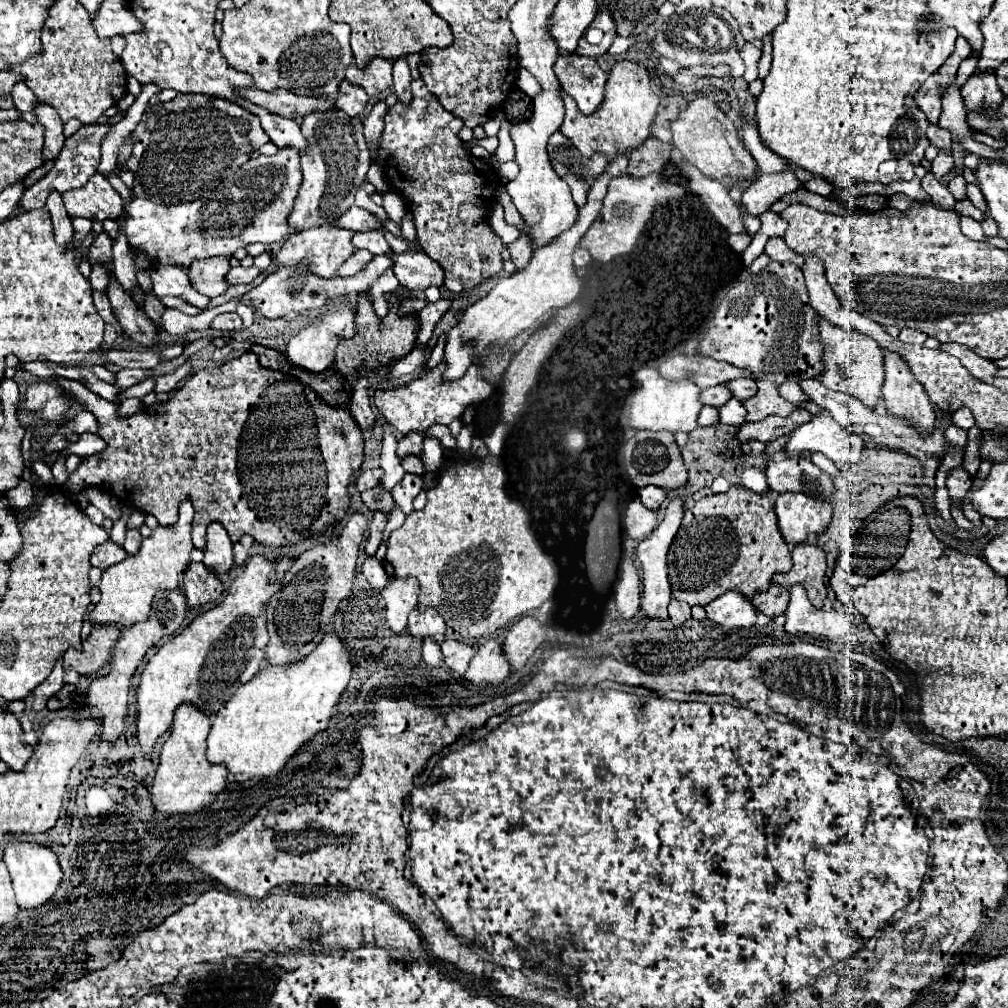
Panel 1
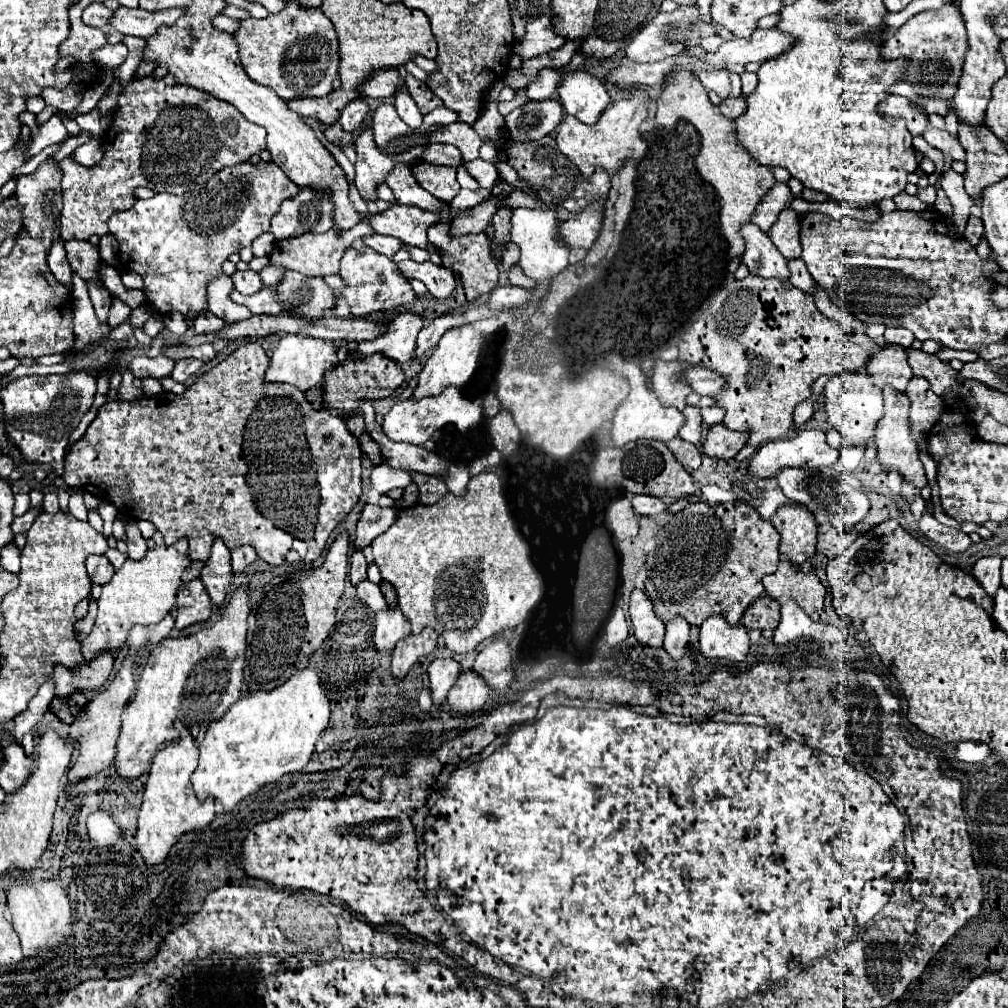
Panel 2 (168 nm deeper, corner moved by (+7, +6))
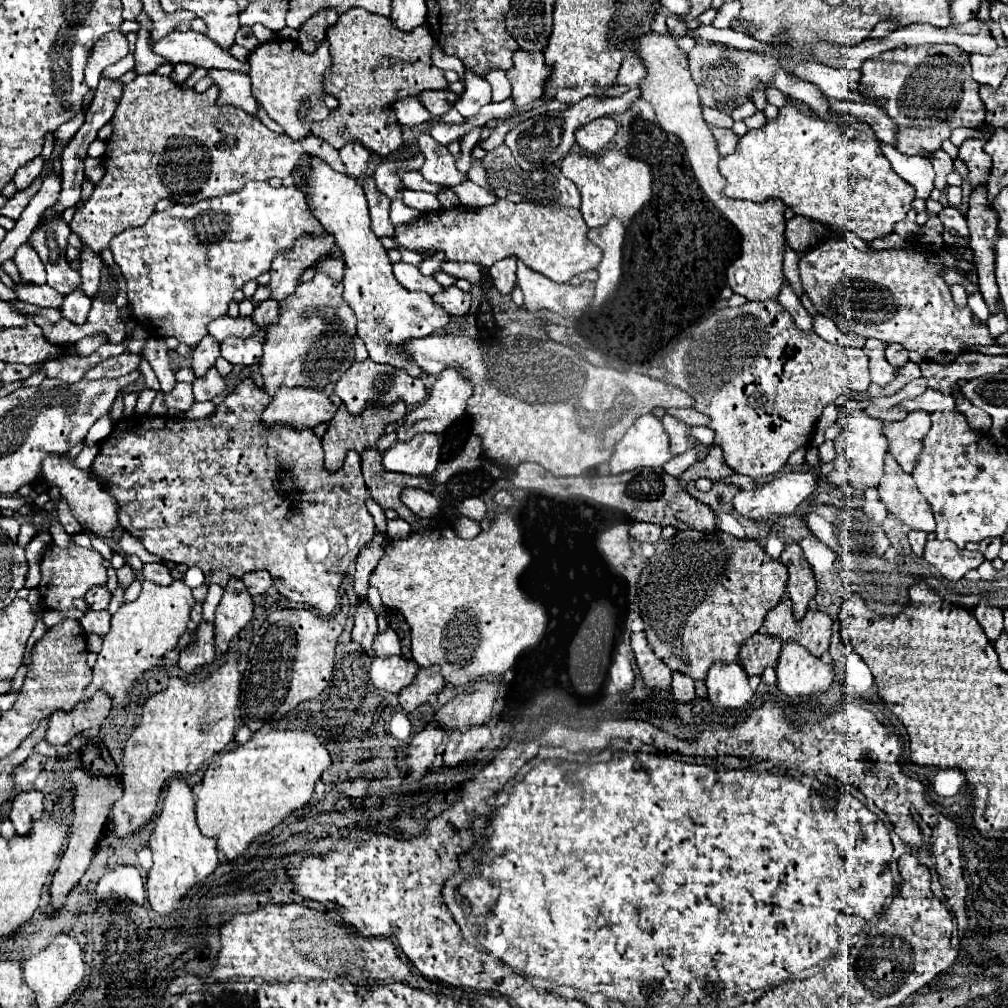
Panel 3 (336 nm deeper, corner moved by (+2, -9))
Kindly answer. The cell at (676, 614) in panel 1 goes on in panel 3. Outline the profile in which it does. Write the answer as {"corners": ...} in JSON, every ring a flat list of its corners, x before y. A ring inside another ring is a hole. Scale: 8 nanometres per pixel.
{"corners":[[676,672,672,678,672,696,674,696,674,702,682,702,682,704,692,702,694,700,694,680]]}

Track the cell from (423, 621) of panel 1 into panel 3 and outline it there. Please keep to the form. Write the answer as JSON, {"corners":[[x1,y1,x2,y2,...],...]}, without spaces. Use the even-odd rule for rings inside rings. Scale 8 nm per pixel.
{"corners":[[438,666,420,668,412,684,400,692,398,702,404,712,414,712,418,706,426,704,432,696,442,692,442,688,444,688,444,680,442,680]]}

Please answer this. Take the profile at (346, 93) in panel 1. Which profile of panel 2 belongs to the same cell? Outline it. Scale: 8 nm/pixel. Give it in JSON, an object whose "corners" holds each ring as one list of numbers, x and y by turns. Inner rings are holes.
{"corners":[[359,97,359,99,353,99,353,101,347,103,347,107,343,109,339,121,341,121,345,131,353,131,361,125,365,115,367,115,367,101,363,97]]}

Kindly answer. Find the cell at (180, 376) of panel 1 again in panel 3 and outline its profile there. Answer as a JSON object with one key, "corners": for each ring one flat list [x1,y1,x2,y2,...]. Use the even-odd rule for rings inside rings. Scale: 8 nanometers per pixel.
{"corners":[[212,368,212,372,206,374,202,380,196,380,192,386,194,386,194,396,198,402,214,400,216,396,220,396,226,390,226,382,218,374,216,368]]}

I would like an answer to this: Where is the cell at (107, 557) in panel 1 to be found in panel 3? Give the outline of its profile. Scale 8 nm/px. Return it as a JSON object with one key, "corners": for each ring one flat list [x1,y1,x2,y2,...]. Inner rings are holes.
{"corners":[[90,588,90,592,86,592,84,596,86,604,90,606,90,610,106,610,108,602,110,602,110,592,104,588]]}

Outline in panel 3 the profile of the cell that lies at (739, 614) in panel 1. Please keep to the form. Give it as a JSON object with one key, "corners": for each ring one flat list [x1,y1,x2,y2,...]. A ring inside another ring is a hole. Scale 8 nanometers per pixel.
{"corners":[[716,664,710,668,708,678,708,700,718,710,744,708,752,698,752,688,748,684,746,672,736,664]]}

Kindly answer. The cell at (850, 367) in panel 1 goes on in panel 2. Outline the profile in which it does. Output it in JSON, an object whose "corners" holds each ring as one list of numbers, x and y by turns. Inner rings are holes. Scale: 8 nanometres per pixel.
{"corners":[[851,371,851,373,837,373,825,385,825,411,833,427,843,435,843,447,853,445,867,445,873,437,873,429,883,413,883,395,881,389,873,383,873,377,867,371]]}

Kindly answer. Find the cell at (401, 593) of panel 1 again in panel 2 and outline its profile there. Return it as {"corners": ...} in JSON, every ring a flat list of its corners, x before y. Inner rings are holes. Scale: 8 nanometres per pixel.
{"corners":[[387,607,383,611,377,611,373,643,379,651,391,653,395,643,409,633,411,633,411,625,405,613,401,611,401,607]]}

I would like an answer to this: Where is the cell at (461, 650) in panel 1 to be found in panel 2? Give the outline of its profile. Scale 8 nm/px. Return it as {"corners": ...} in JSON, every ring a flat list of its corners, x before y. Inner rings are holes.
{"corners":[[435,657,427,669,429,673,429,681,431,681,431,693,433,693,433,701,439,705,445,701,449,689,455,683,457,673,461,671,459,661,451,659,451,657]]}

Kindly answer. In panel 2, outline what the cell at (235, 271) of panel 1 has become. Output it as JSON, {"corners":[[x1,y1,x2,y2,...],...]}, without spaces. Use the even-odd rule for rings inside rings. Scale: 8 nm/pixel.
{"corners":[[247,269,247,271,235,271,233,275,231,275,231,279,233,279,233,283,235,283,235,289,239,291,239,293,243,293,243,295,249,295,249,293,255,293,257,289,261,289,261,279,257,277,257,273,255,271,251,271,251,269]]}

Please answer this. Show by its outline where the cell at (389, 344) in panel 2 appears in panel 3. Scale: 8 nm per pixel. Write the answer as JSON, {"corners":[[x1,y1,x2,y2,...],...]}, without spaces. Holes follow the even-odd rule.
{"corners":[[368,358,364,362,352,364,352,368,334,386,334,394,344,402,352,416,360,416,368,406,386,406,398,400,406,402,406,406,416,406,426,398,426,388,422,380,412,380,412,376,406,376,406,372,400,368,394,368,390,364,374,364]]}

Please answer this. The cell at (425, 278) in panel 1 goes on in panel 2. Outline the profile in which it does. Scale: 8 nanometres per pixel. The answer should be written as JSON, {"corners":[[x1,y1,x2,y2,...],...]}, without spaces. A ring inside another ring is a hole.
{"corners":[[401,261,397,263,399,267,399,273,401,277,405,277,407,281,411,279,419,279,425,283,425,287,429,289,429,293,437,299,445,299,451,295,451,291,455,289,455,277,453,277,453,271,447,269,447,267,441,267,441,265,435,265,431,261,423,261,423,263,417,263,417,261]]}

